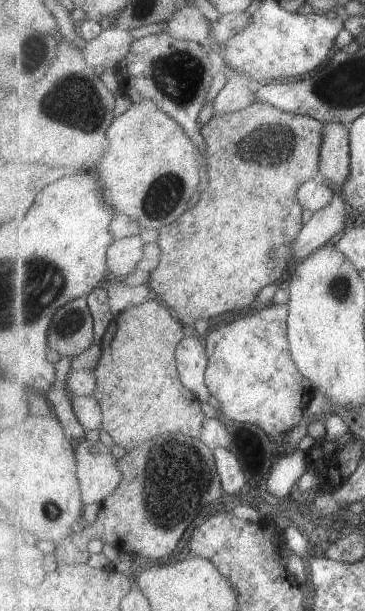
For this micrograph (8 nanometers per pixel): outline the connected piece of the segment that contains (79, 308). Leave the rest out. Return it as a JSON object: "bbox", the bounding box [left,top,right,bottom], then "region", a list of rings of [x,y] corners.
{"bbox":[49,297,94,359],"region":[[[87,297],[62,306],[49,330],[49,348],[53,357],[68,356],[73,359],[82,354],[94,344],[94,323]]]}

